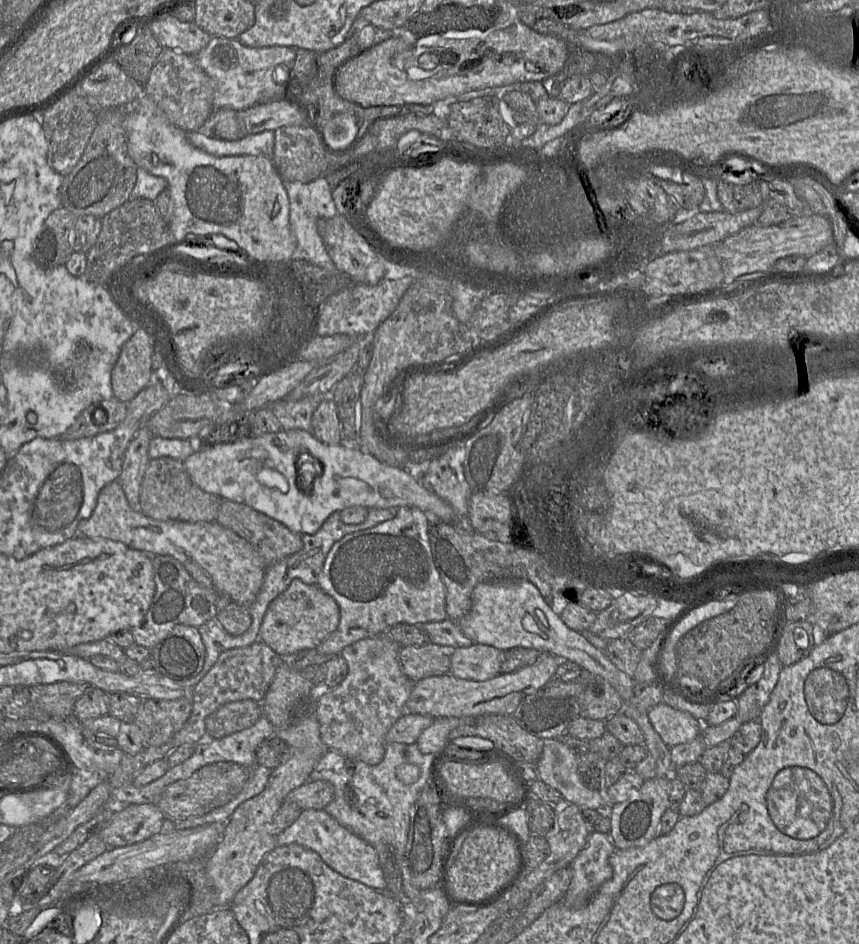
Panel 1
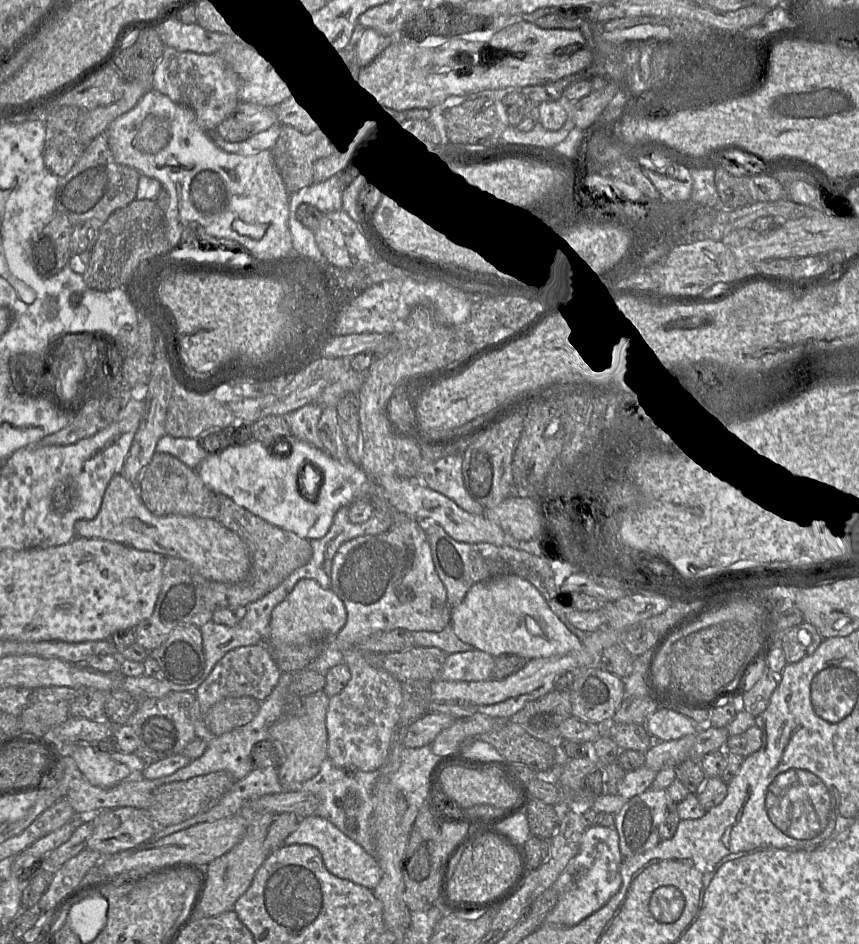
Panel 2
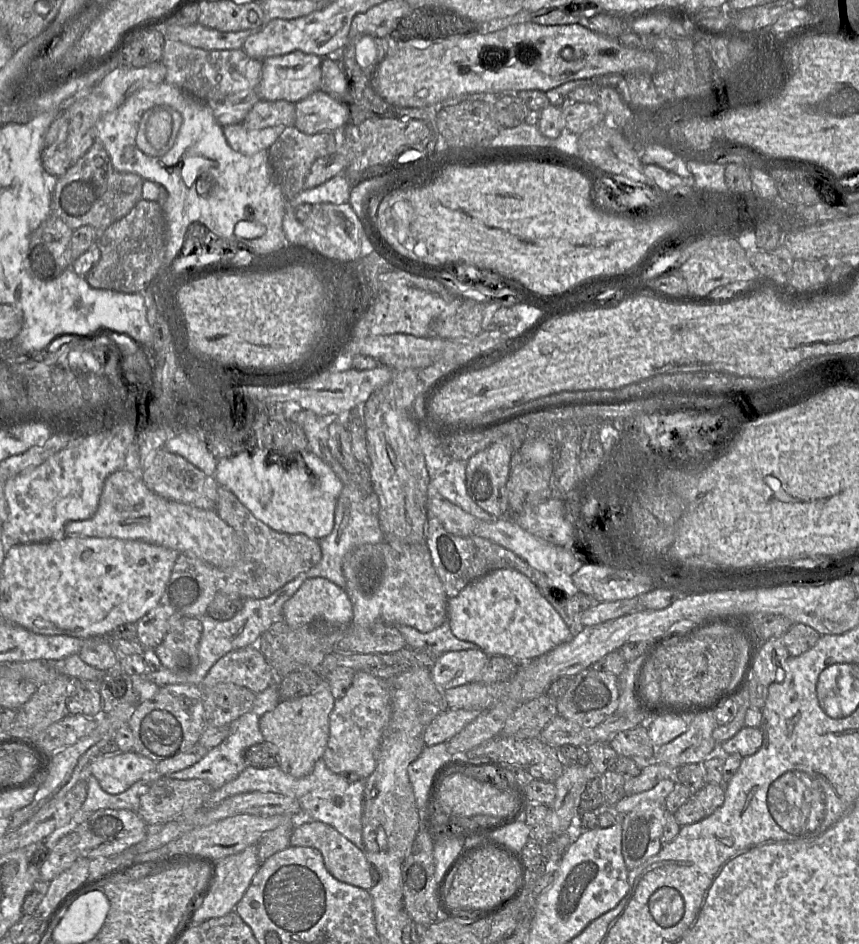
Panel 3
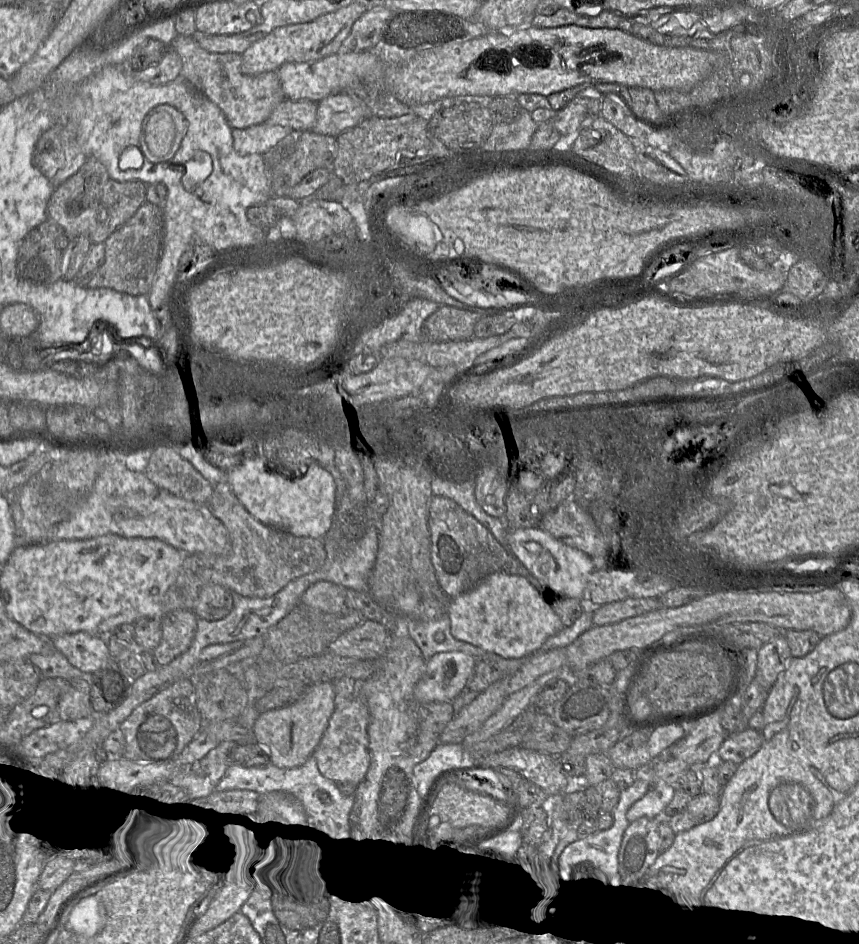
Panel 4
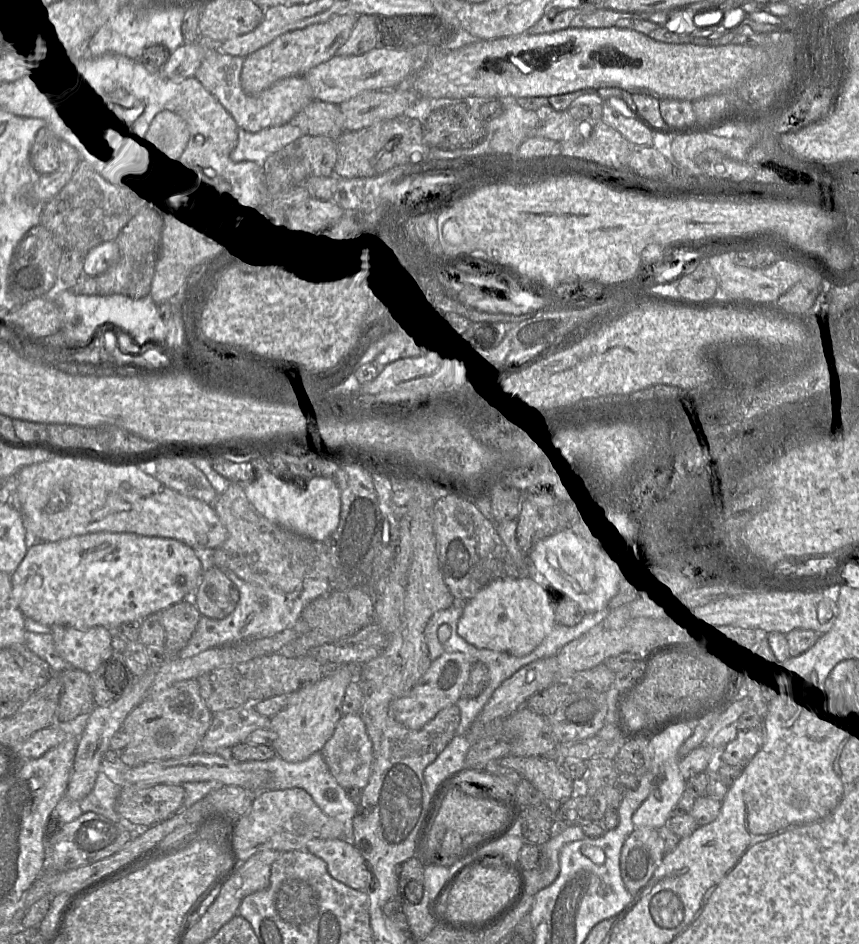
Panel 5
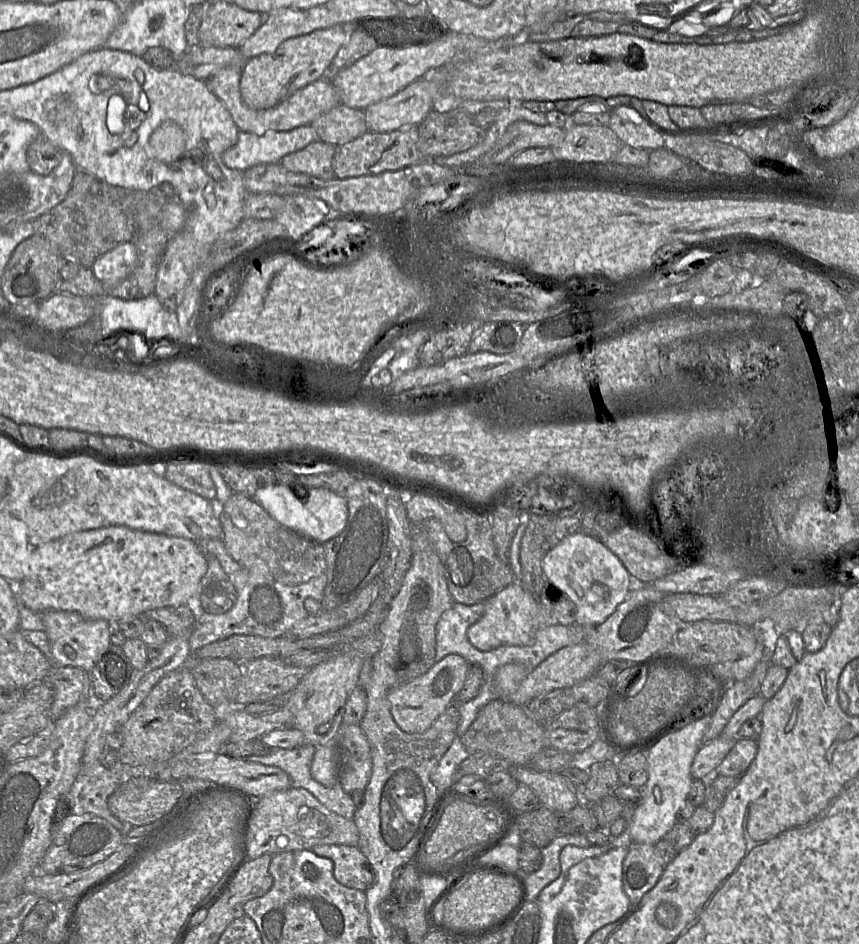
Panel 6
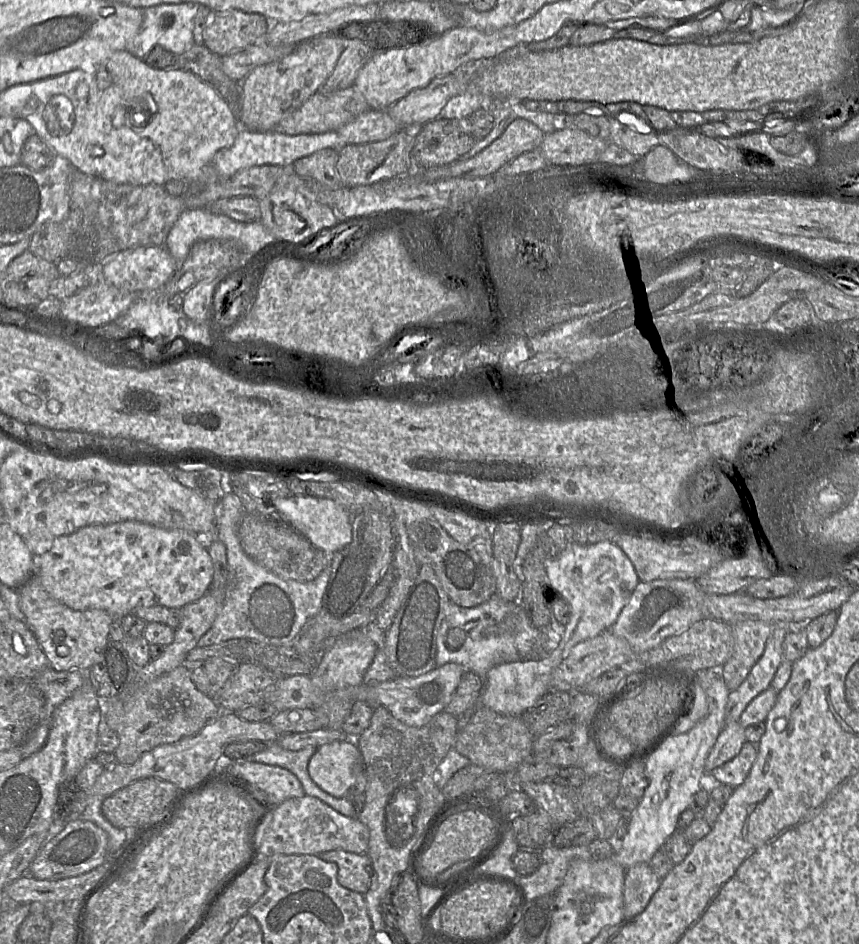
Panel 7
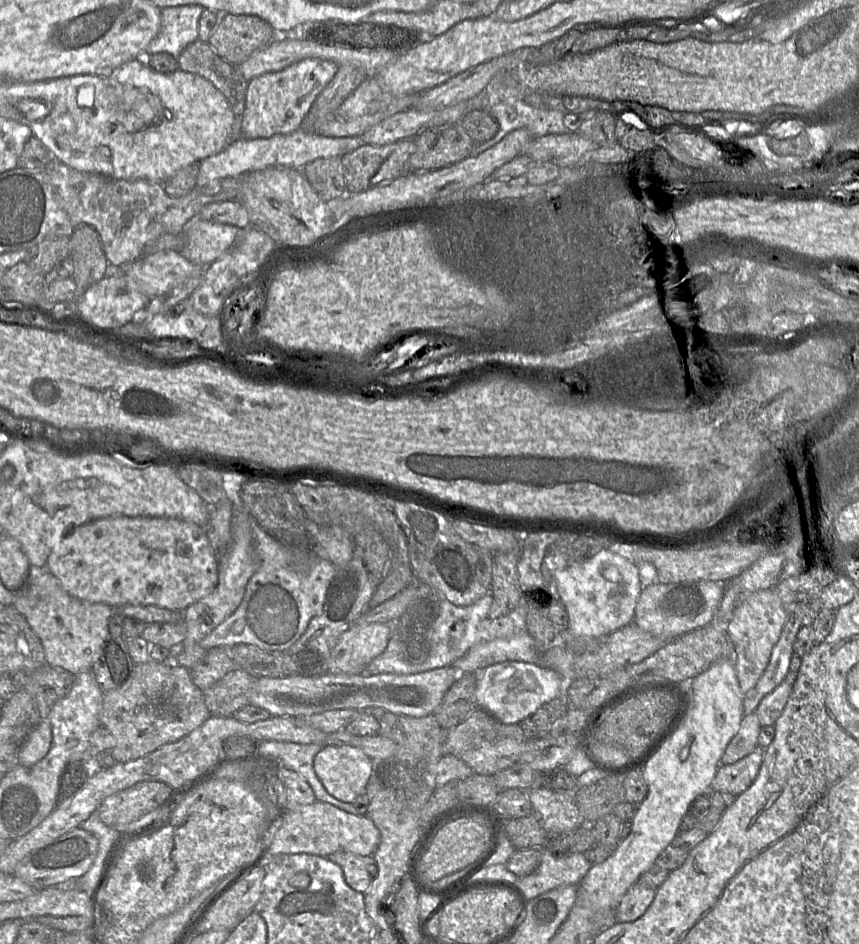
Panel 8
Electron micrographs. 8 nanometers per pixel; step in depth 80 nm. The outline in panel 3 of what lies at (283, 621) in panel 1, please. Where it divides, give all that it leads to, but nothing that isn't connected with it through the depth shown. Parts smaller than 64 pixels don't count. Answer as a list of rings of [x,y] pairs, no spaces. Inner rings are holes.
[[[311,578],[283,606],[283,620],[298,628],[315,620],[330,624],[351,623],[353,607],[343,587],[324,578]]]

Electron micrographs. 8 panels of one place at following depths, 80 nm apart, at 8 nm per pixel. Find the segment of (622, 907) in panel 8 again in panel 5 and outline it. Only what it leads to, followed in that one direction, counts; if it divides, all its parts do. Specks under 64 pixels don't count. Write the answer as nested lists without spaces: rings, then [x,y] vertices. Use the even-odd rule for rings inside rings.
[[[634,828],[620,854],[621,877],[633,896],[650,881],[663,856],[662,841],[657,829]]]

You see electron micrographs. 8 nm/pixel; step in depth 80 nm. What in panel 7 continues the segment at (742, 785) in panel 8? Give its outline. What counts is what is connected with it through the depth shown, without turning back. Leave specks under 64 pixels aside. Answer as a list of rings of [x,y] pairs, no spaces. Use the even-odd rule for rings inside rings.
[[[746,741],[733,759],[708,773],[706,783],[723,783],[733,788],[741,785],[748,776],[758,754],[758,744]]]

